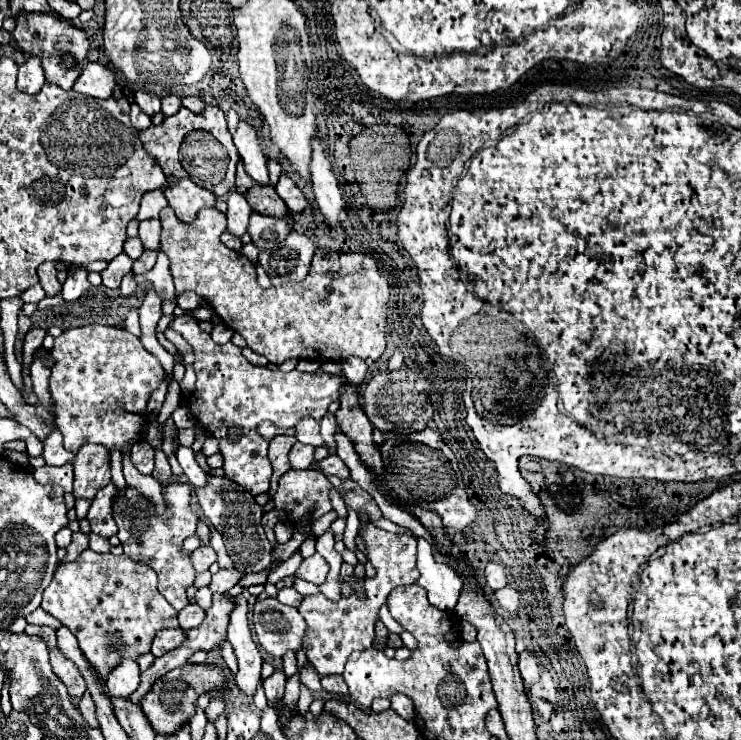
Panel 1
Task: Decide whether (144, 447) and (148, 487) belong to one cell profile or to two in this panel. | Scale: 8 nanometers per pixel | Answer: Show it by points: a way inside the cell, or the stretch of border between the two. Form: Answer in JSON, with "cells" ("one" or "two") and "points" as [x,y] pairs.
{"cells":"two","points":[[130,445],[129,457],[131,458],[131,463],[136,467],[136,470],[139,470],[142,474],[145,475],[152,475]]}

